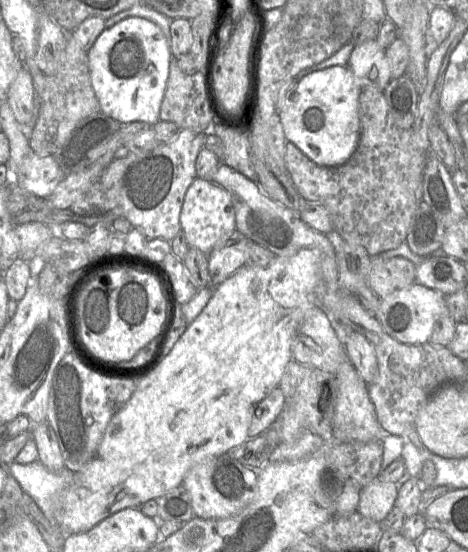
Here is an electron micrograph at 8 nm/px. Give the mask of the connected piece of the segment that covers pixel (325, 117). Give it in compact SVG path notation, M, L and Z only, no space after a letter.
M332 66L304 76L299 82L291 81L284 90L284 99L280 110L280 119L287 141L296 145L309 159L322 167L337 167L345 164L357 148L360 137L359 96L362 87L348 66Z

